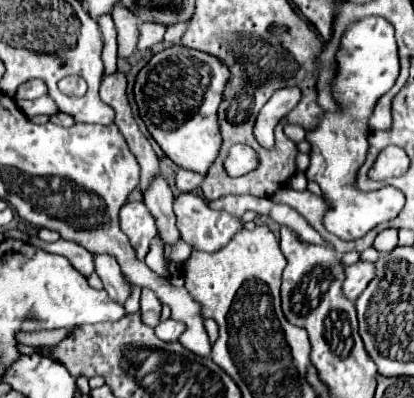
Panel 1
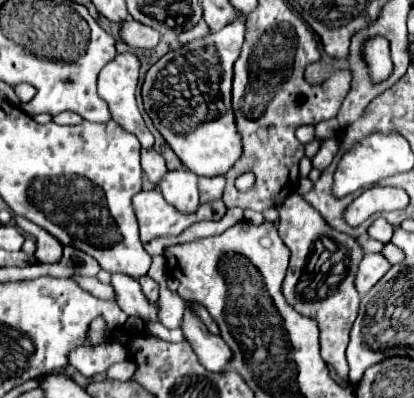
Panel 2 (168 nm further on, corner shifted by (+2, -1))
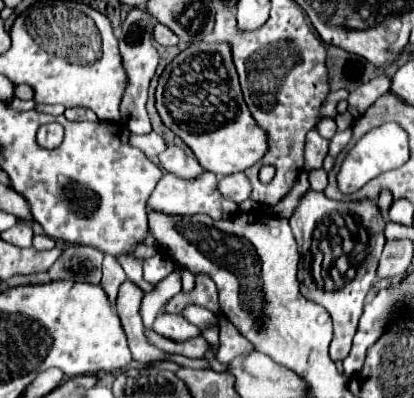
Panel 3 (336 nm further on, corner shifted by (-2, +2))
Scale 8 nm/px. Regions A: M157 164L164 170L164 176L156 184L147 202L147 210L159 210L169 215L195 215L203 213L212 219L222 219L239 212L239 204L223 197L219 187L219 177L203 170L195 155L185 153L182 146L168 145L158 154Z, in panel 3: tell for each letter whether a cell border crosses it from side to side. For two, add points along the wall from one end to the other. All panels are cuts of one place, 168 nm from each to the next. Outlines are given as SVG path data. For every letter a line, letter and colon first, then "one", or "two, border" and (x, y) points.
A: two, border (203, 170), (195, 177), (183, 177), (173, 172), (164, 172)

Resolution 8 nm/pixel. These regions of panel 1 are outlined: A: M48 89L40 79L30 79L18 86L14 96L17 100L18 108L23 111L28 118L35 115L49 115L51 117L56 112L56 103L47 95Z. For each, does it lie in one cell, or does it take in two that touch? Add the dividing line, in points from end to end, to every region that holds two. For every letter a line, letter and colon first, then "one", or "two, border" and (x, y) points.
A: two, border (46, 94), (38, 98), (17, 100)

